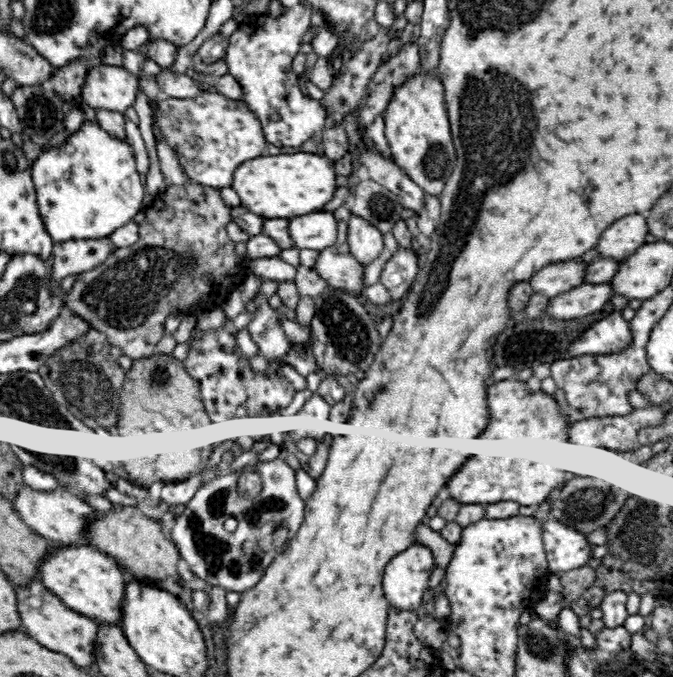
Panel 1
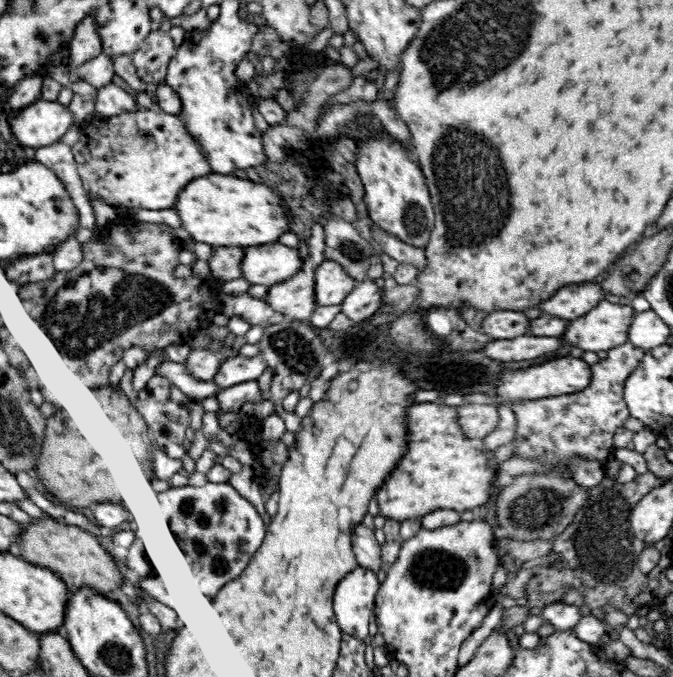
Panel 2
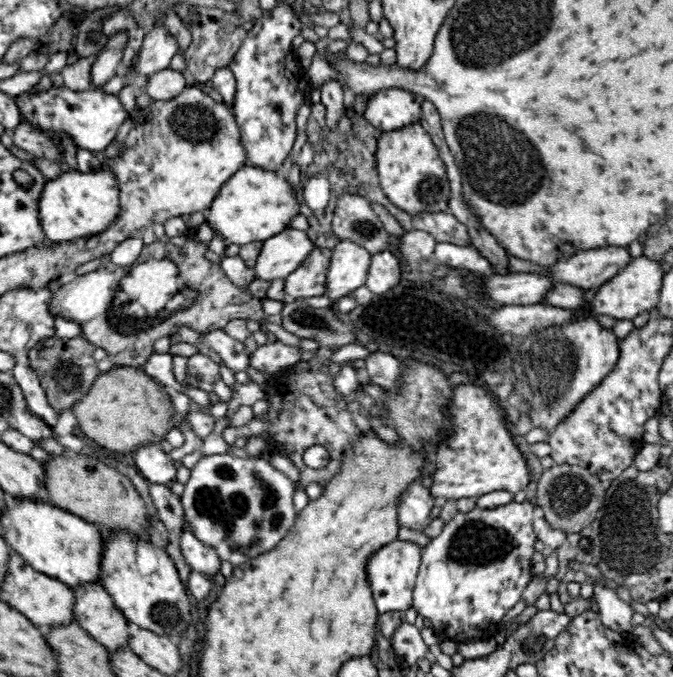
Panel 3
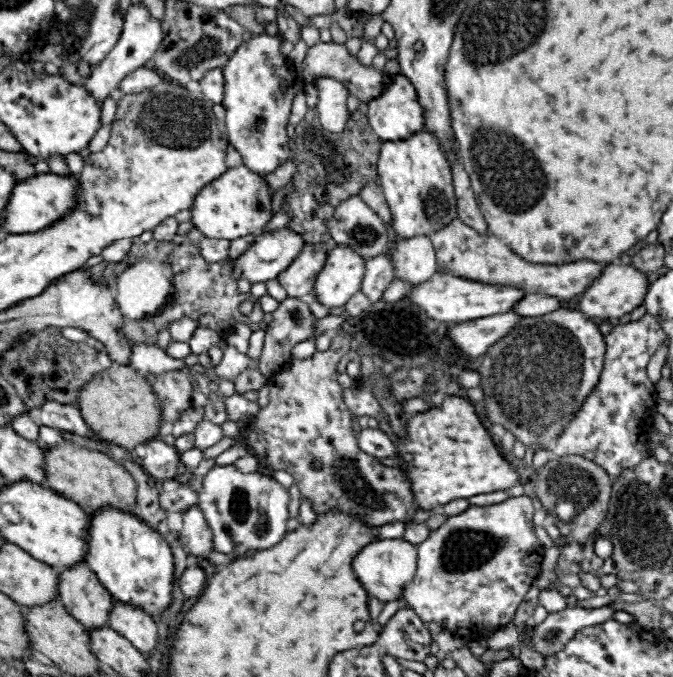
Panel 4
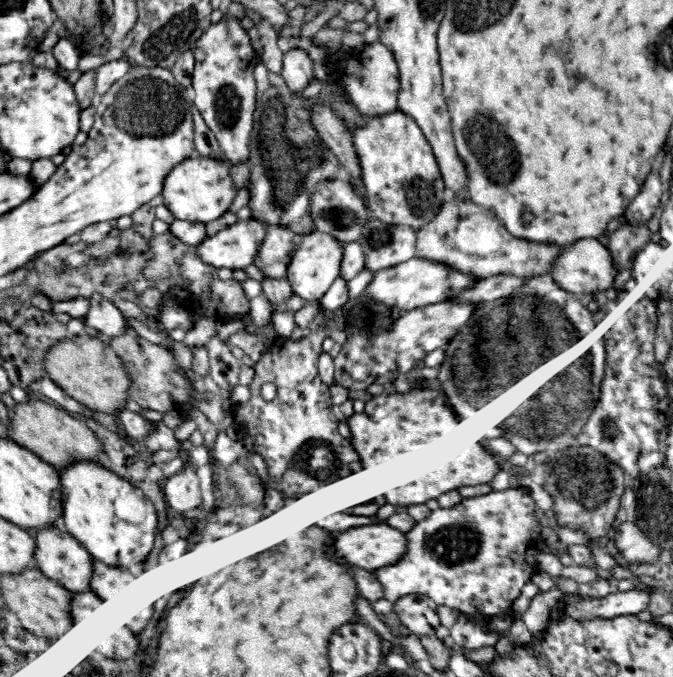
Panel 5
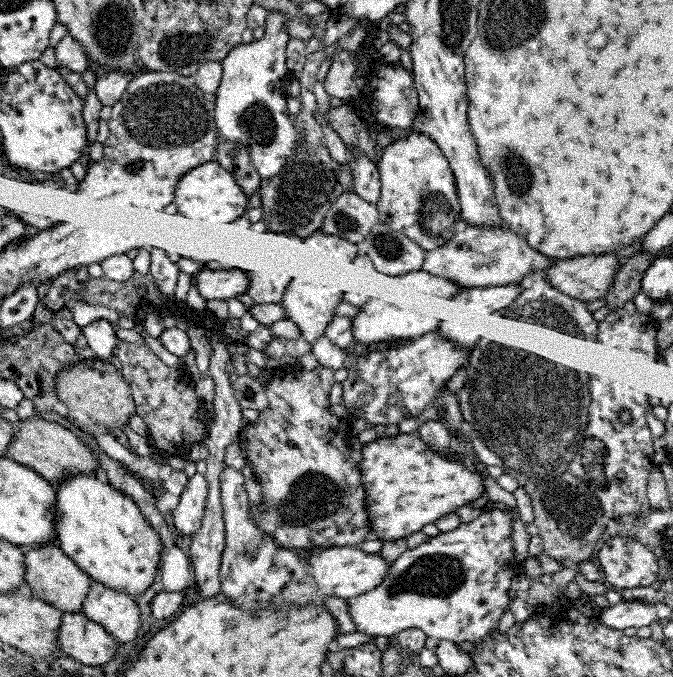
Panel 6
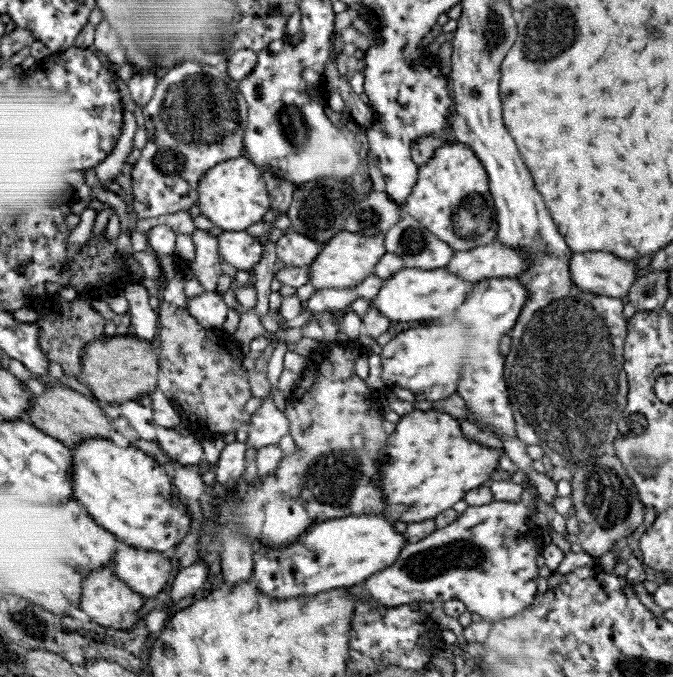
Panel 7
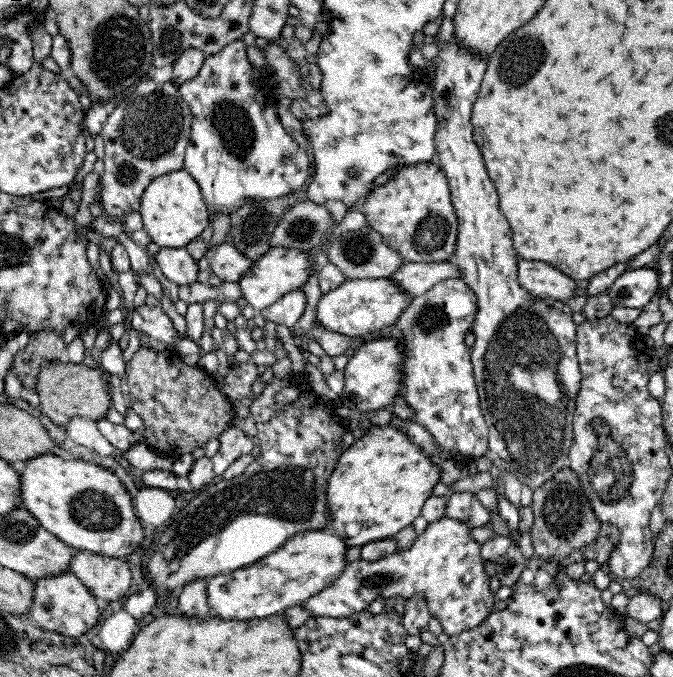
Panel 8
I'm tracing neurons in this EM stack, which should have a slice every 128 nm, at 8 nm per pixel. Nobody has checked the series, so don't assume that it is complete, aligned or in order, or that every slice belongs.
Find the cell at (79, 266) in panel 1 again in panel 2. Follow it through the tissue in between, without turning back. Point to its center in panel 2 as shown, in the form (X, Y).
(24, 271)

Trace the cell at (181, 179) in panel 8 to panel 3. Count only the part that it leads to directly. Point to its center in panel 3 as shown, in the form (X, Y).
(252, 205)

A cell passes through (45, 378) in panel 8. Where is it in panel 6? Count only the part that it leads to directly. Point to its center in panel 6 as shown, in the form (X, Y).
(96, 392)

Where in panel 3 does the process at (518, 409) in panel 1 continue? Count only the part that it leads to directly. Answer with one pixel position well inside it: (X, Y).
(483, 456)

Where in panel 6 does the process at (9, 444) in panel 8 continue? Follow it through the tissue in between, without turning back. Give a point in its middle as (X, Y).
(55, 452)

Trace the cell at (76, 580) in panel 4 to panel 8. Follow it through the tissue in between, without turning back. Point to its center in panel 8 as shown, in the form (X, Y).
(17, 542)

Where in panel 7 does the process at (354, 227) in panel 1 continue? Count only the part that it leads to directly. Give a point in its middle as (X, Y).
(348, 258)

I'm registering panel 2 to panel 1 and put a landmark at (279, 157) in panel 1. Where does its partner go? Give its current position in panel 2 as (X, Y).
(237, 177)

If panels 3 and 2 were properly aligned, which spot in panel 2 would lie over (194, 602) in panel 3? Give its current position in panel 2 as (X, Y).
(141, 640)

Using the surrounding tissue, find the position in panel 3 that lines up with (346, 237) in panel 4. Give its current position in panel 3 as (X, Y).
(341, 236)

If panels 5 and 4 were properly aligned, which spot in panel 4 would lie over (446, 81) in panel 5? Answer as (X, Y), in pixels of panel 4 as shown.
(463, 115)

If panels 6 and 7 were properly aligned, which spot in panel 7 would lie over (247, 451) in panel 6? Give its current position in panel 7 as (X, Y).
(286, 422)

